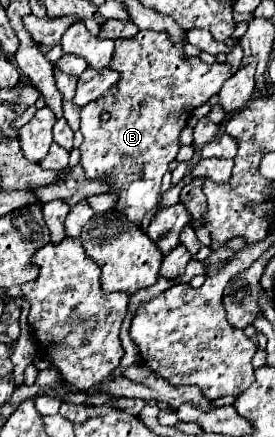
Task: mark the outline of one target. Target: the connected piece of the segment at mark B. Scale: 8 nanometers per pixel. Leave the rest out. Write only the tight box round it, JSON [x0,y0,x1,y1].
[79,30,231,226]

